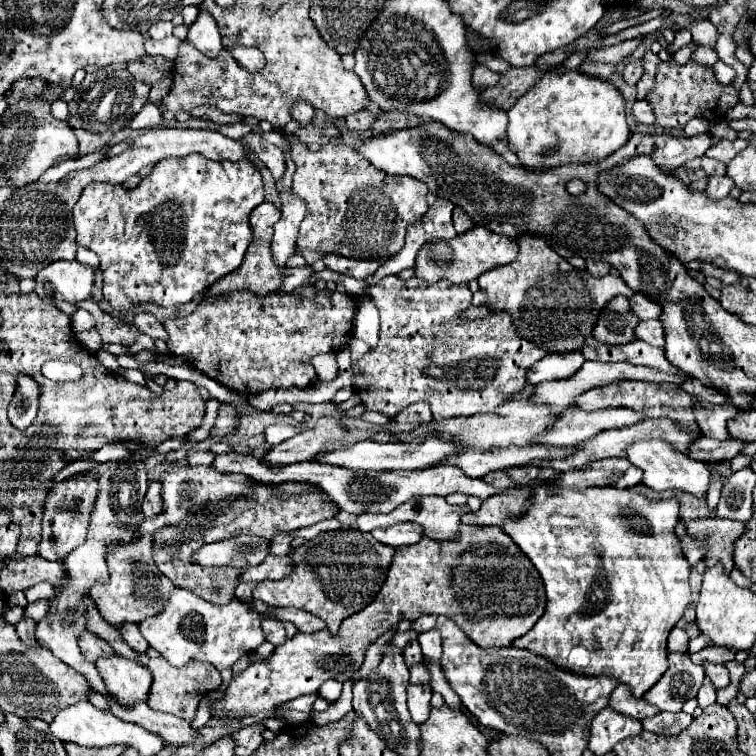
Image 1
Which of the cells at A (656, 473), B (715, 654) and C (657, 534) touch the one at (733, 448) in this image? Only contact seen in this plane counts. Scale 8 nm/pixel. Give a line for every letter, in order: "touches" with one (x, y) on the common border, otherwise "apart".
A: touches (697, 459)
B: apart
C: apart

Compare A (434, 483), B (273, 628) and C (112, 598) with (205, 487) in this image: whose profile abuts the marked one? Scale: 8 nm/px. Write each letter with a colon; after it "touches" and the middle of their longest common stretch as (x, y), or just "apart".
A: touches (232, 472)
B: apart
C: touches (143, 534)

